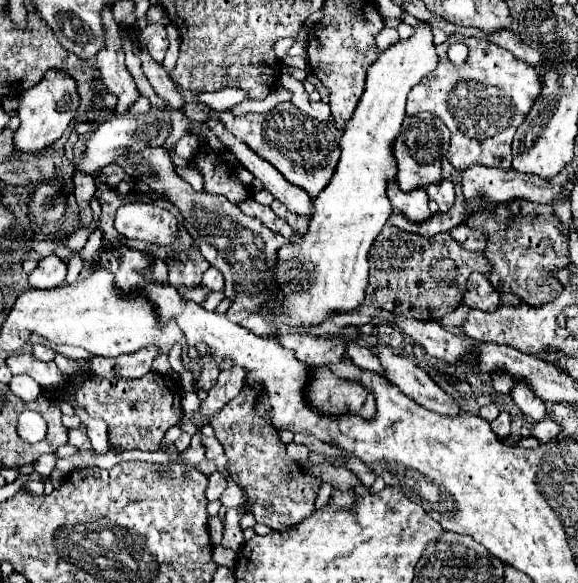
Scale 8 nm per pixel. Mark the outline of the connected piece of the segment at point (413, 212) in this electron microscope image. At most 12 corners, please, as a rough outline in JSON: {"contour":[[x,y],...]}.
{"contour":[[389,182],[393,208],[413,222],[431,216],[423,188],[403,192]]}

